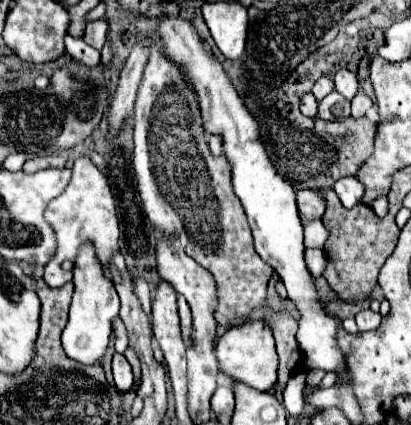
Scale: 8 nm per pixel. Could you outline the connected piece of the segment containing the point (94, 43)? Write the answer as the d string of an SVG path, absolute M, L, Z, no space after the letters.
M107 17L97 19L97 21L87 21L85 33L83 33L83 41L95 49L103 49L103 43L107 39L107 31L109 31L109 21Z

